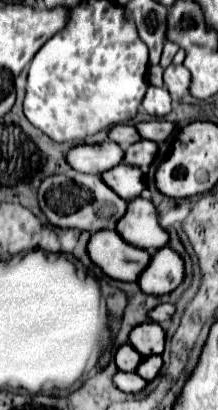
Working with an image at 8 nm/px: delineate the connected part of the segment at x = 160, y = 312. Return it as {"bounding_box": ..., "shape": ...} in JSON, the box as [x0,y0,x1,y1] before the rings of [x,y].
{"bounding_box":[149,304,173,324],"shape":[[[157,304],[153,310],[149,310],[149,320],[153,320],[153,322],[157,322],[157,324],[163,324],[163,322],[167,322],[169,318],[171,318],[171,314],[173,314],[173,304]]]}

